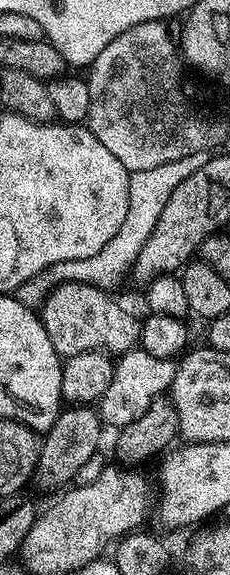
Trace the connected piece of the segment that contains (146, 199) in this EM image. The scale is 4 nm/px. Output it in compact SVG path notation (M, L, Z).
M196 152L192 155L184 155L184 159L172 159L172 163L160 163L160 167L148 167L148 171L136 171L130 173L128 183L128 211L124 215L124 223L120 223L120 231L100 247L96 255L88 259L72 259L68 263L56 263L52 267L45 269L40 275L28 279L28 283L21 285L16 290L16 296L20 303L31 307L41 306L46 294L55 285L63 281L76 281L78 283L88 283L97 289L114 291L114 288L127 276L131 276L134 268L134 260L140 255L144 243L152 235L156 223L160 223L160 214L164 212L164 207L168 207L168 199L172 199L172 191L192 175L192 171L200 171L204 163L210 161L211 152Z

